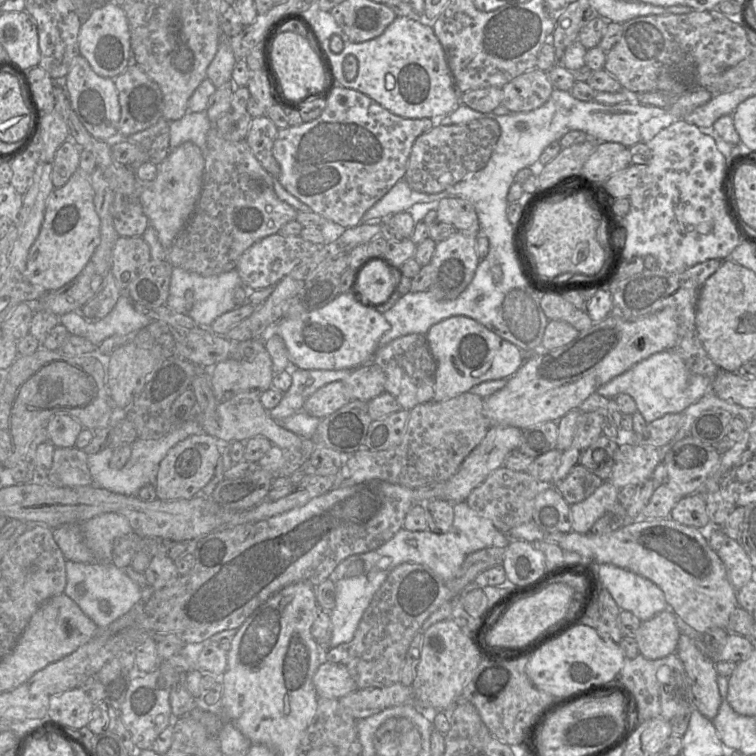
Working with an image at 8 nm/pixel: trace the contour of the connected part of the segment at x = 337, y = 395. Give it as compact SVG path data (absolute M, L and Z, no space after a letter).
M335 381L326 384L312 394L306 400L302 411L322 419L339 410L351 400L351 394L343 381Z

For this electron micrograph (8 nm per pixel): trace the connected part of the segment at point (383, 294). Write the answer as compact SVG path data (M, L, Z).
M380 261L368 264L360 272L355 288L362 299L385 303L392 292L392 279L388 268Z

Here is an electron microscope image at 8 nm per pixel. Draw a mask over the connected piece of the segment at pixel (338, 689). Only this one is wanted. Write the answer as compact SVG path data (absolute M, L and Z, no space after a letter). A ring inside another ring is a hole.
M326 660L318 667L313 684L319 698L340 699L358 689L345 665Z

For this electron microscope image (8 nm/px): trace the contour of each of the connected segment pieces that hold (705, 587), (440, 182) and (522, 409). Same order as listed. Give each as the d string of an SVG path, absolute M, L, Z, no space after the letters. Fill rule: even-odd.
M670 516L662 519L639 518L603 535L575 531L545 534L534 521L514 527L505 534L510 541L553 542L563 551L580 554L587 564L612 564L649 579L663 591L669 609L679 621L700 635L713 627L726 629L731 613L738 606L737 590L727 578L724 563L709 546L706 531L683 525Z
M489 118L460 125L440 124L432 127L415 140L404 179L417 192L427 194L442 192L487 165L500 133L499 124Z
M665 309L626 321L607 316L565 346L524 353L524 363L506 385L484 399L484 414L491 425L526 429L547 421L558 421L580 405L602 385L651 355L673 349L678 341L677 312Z

